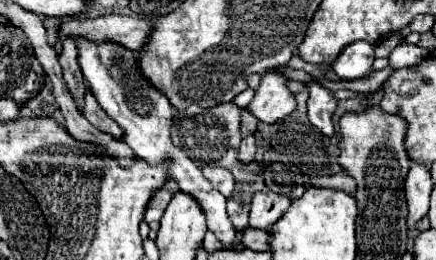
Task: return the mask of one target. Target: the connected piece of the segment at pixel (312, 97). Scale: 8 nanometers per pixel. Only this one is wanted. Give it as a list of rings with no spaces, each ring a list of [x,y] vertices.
[[[311,81],[309,85],[309,121],[327,137],[335,135],[333,129],[333,111],[337,107],[337,101],[333,99],[333,93],[329,89],[323,89],[319,83]]]

